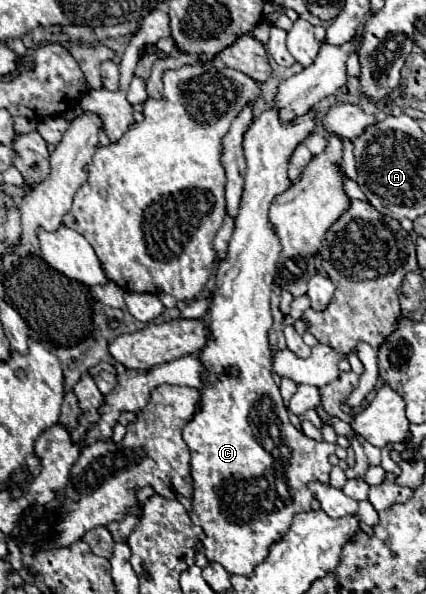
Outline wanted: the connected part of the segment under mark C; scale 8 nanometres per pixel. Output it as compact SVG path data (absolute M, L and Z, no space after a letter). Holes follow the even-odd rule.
M270 108L266 112L262 112L250 126L250 130L246 132L244 136L244 144L242 144L242 150L244 150L244 158L246 158L246 180L244 180L244 192L242 192L242 202L240 202L240 210L238 210L238 216L236 216L236 228L234 228L234 234L230 238L230 244L228 244L228 252L226 252L226 258L222 258L218 262L218 270L216 270L216 286L214 286L214 292L210 294L210 308L208 308L208 316L206 316L206 328L208 328L208 340L204 344L204 348L198 352L198 358L200 362L204 364L204 370L202 370L202 380L204 380L204 386L198 390L200 392L200 400L198 400L198 408L194 412L194 416L186 422L186 426L182 428L182 438L184 442L188 444L190 448L190 476L192 476L192 510L188 510L188 516L190 520L202 528L204 532L204 538L196 544L196 550L200 554L204 554L210 562L218 562L222 564L230 574L250 574L250 570L254 570L254 566L258 562L262 562L268 554L268 548L270 544L274 544L276 540L282 538L282 534L286 532L286 528L292 524L294 516L300 514L300 512L310 512L310 504L312 504L312 492L308 490L308 482L312 480L320 480L320 482L328 482L328 474L330 474L330 468L332 464L328 462L328 456L336 450L336 444L328 444L328 442L316 442L316 440L310 440L306 438L298 428L294 428L294 424L290 422L288 418L288 412L284 410L284 402L282 402L282 396L280 396L280 390L278 386L274 384L272 380L272 364L270 364L270 346L268 346L268 332L272 328L272 314L270 314L270 290L272 290L272 282L274 282L274 272L276 272L276 262L278 262L278 254L280 254L280 246L278 246L278 238L274 238L274 232L270 230L270 222L266 218L266 210L270 206L270 202L280 194L284 192L288 186L290 186L290 178L286 174L288 170L288 160L290 160L290 154L294 152L294 148L308 136L308 132L314 128L314 118L316 118L316 112L314 110L308 110L304 116L296 118L294 122L280 122L278 120L278 114ZM230 368L236 368L238 376L232 376L228 374Z

